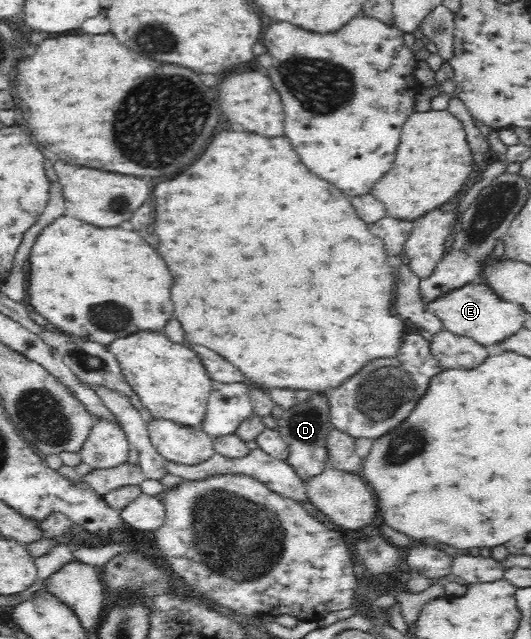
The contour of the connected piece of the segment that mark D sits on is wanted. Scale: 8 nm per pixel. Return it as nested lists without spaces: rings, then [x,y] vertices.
[[[314,393],[314,397],[310,397],[310,401],[284,411],[284,414],[277,419],[277,429],[289,445],[288,457],[285,462],[294,470],[304,485],[330,467],[326,436],[331,427],[328,400],[324,394],[318,393]]]

